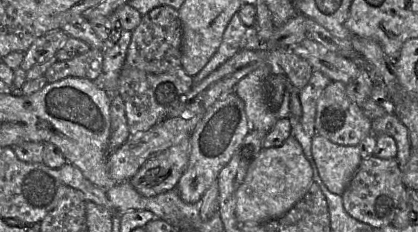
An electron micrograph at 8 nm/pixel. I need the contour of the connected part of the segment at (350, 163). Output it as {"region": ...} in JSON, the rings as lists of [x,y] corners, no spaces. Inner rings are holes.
{"region":[[[318,133],[312,139],[312,155],[323,183],[340,196],[362,160],[358,146],[338,145]]]}

